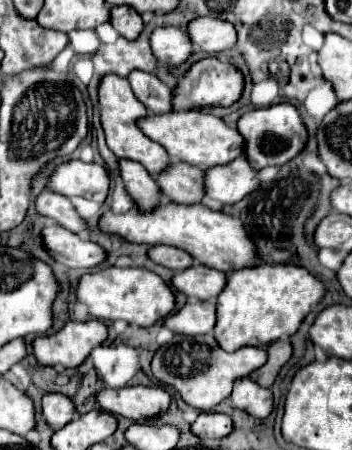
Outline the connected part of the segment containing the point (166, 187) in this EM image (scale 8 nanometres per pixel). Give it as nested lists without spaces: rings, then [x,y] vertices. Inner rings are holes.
[[[171,162],[165,174],[155,178],[165,200],[193,204],[203,200],[203,170],[185,162]]]

